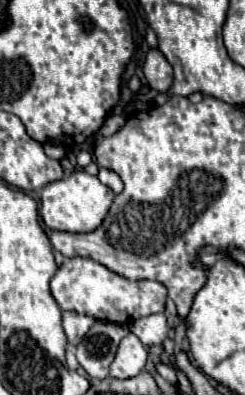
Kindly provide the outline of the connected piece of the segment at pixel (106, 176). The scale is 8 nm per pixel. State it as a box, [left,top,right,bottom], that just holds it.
[98,169,122,193]

